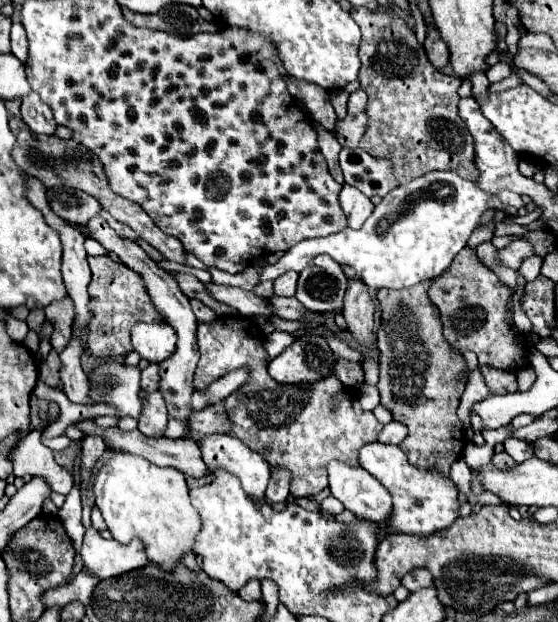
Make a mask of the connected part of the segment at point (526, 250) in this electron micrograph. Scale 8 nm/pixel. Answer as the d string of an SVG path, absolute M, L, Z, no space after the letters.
M515 240L515 242L509 242L505 248L497 250L497 262L501 266L507 266L511 270L517 270L519 264L533 254L533 246L525 240Z

